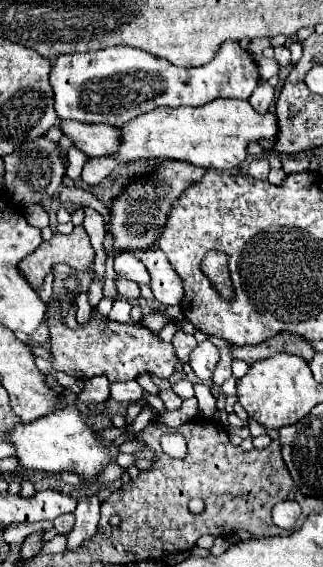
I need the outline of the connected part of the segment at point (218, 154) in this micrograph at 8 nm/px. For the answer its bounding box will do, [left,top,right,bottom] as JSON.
[81,99,277,185]

